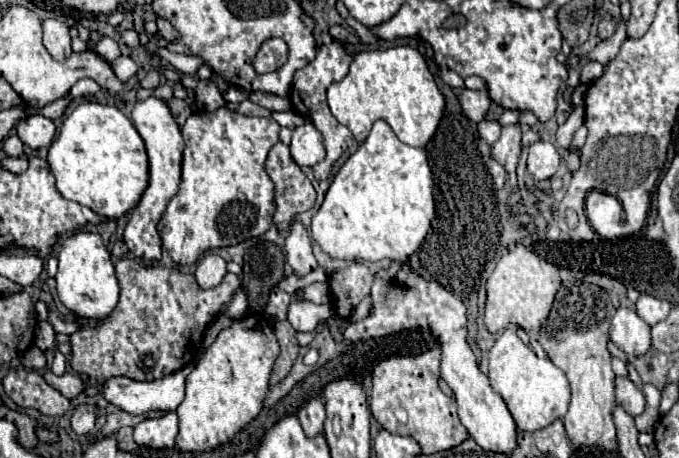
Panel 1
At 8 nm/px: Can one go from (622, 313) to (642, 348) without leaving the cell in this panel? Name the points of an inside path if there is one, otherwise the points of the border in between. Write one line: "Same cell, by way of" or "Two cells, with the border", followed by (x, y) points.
Same cell, by way of (635, 329)

